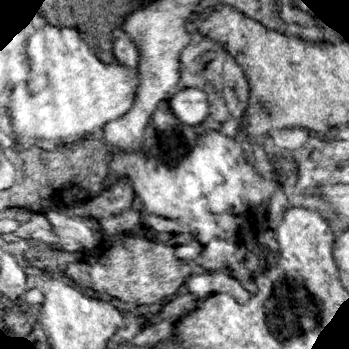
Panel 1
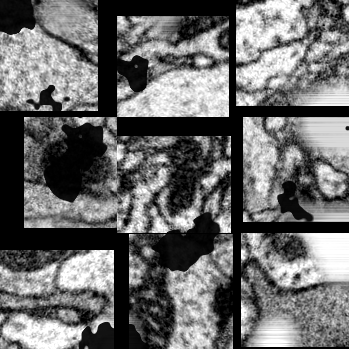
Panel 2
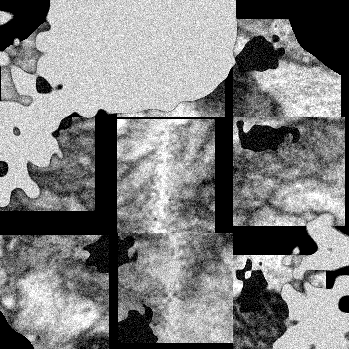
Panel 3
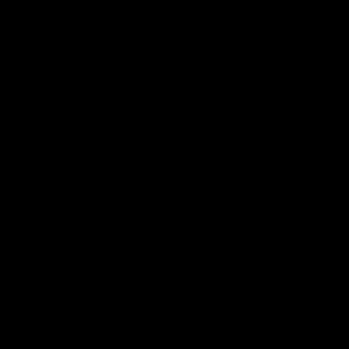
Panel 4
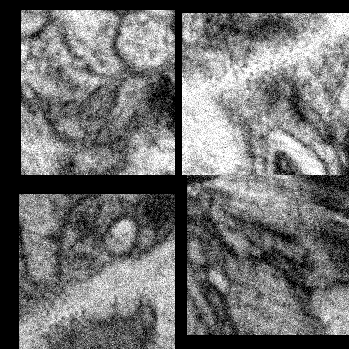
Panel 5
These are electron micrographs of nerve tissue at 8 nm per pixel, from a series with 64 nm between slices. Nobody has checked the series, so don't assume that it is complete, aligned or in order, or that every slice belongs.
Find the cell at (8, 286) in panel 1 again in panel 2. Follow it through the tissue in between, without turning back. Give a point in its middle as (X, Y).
(333, 182)

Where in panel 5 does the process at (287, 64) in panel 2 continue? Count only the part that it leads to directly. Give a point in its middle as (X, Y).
(92, 29)

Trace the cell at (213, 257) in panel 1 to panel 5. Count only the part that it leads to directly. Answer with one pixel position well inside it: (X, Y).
(194, 250)

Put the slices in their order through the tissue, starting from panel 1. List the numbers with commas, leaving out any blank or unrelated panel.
1, 5, 3, 2

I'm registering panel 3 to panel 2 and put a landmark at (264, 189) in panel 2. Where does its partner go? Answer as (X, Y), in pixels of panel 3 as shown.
(58, 247)

